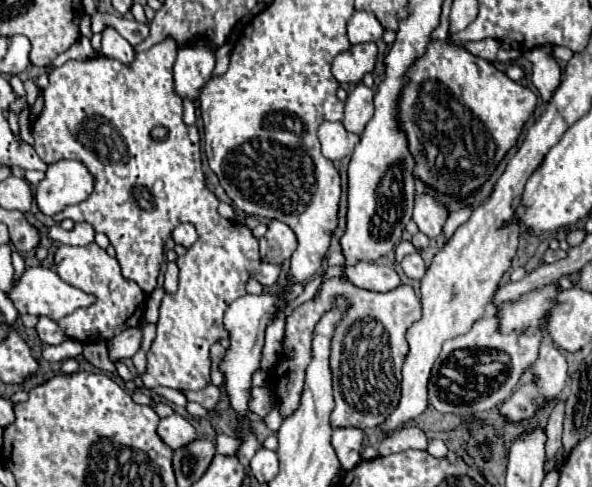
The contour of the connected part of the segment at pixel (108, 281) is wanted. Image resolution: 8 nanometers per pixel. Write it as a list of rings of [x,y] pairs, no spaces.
[[[89,243],[85,247],[61,245],[55,251],[55,267],[63,281],[97,297],[97,301],[91,307],[77,309],[59,321],[59,325],[65,327],[67,337],[79,339],[83,343],[109,341],[119,334],[119,327],[123,323],[135,327],[143,319],[147,295],[139,289],[139,285],[133,285],[133,281],[125,281],[125,277],[121,275],[121,267],[117,265],[117,259],[107,255],[107,251],[101,249],[97,243]]]

